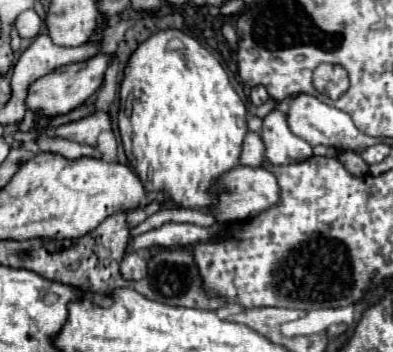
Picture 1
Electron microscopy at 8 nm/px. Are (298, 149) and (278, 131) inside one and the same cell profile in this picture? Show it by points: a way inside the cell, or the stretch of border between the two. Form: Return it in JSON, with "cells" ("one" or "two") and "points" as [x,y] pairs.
{"cells":"one","points":[[287,141]]}

